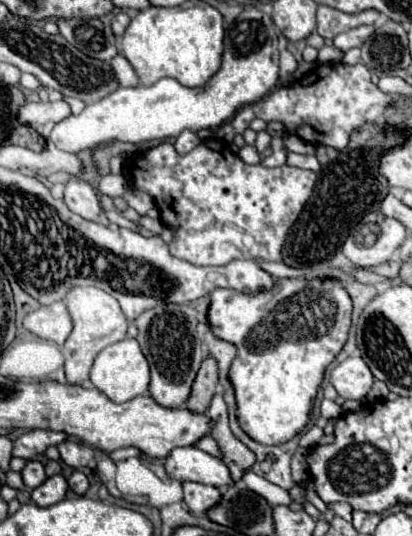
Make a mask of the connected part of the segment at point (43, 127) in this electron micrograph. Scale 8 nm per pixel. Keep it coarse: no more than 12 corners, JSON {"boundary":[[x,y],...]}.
{"boundary":[[60,101],[22,105],[20,121],[48,137],[52,127],[70,117]]}

